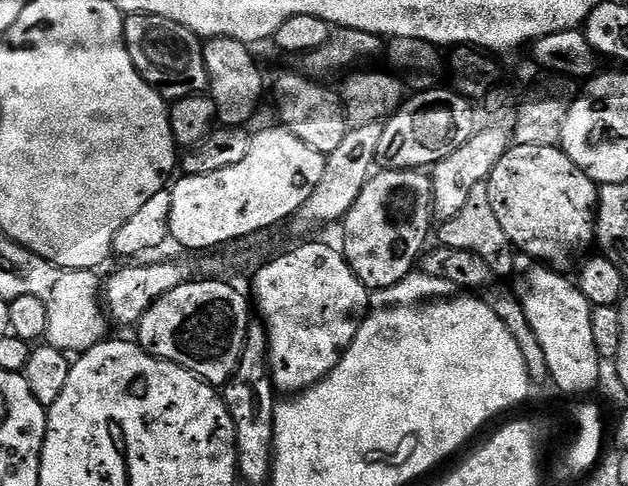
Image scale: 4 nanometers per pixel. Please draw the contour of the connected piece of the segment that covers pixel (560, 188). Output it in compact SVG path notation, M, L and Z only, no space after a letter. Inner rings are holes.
M511 146L491 169L486 188L488 197L492 197L492 209L496 212L496 221L500 221L504 233L508 233L508 241L521 254L523 251L524 254L534 258L531 260L563 273L569 272L569 267L577 268L591 254L596 243L594 224L600 187L566 156L561 146Z

